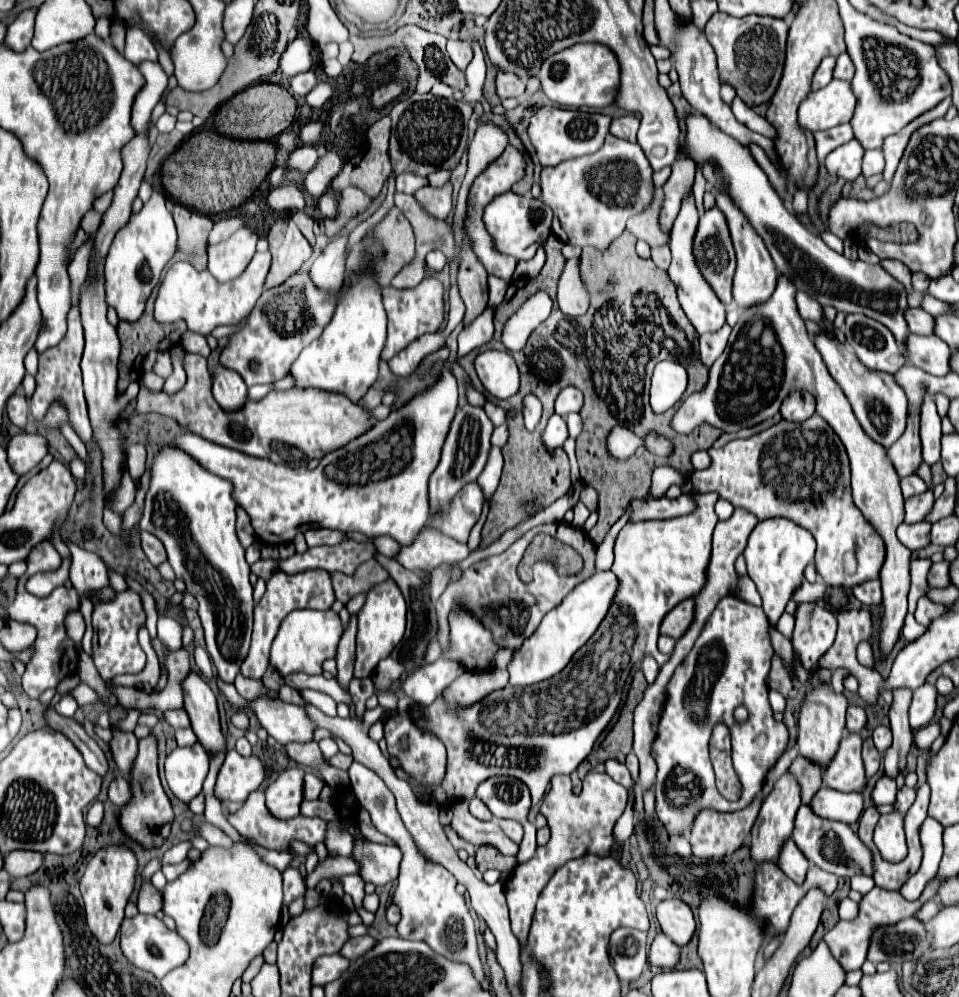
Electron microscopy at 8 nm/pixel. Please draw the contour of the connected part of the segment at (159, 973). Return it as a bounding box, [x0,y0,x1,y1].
[121,914,189,978]

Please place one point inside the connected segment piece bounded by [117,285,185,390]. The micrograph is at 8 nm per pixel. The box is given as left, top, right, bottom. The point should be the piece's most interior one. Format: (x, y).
(137, 339)

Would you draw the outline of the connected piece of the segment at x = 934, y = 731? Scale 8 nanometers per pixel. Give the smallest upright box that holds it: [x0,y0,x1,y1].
[913,722,939,750]

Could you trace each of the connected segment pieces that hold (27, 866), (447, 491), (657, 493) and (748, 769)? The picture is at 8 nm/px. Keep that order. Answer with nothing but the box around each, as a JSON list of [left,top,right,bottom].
[[3,850,45,878],[429,404,493,514],[649,466,691,498],[651,596,789,836]]

